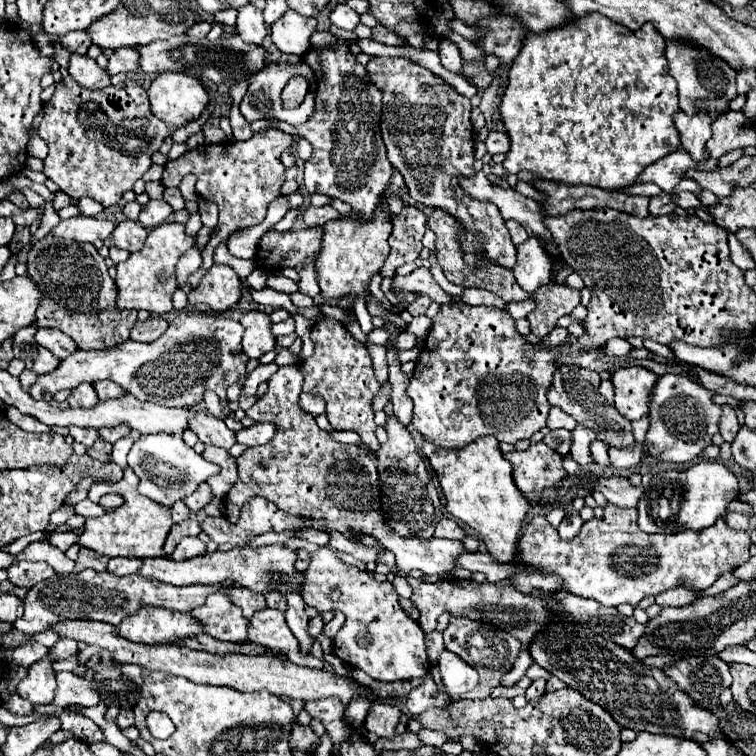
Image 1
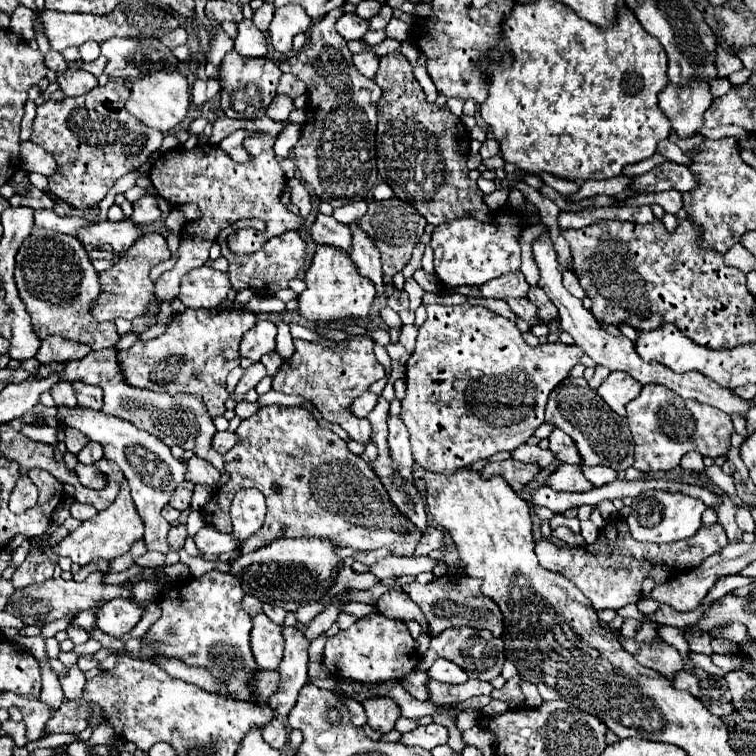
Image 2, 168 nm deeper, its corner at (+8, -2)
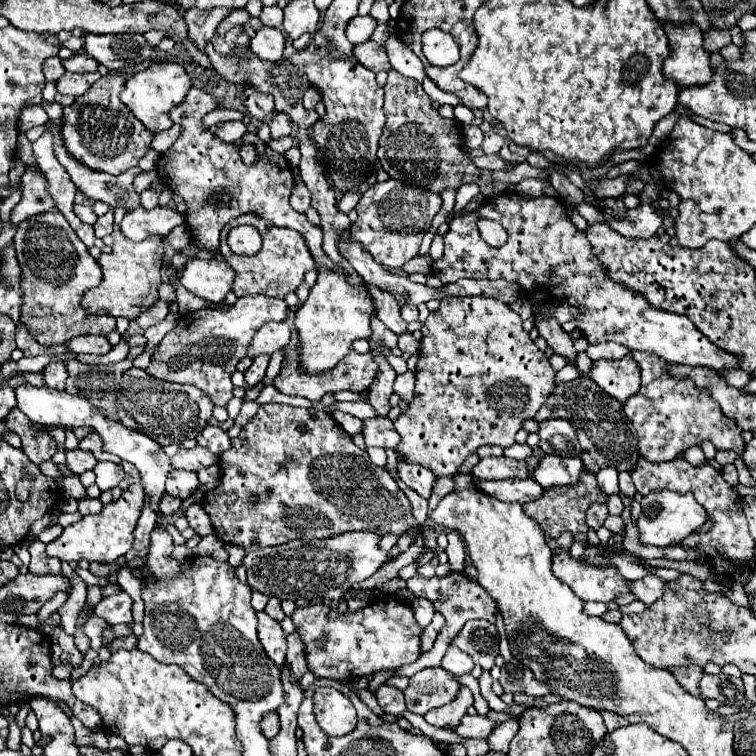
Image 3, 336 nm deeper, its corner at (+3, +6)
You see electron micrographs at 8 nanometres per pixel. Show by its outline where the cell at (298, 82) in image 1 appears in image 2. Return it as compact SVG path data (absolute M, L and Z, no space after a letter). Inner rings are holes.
M275 97L273 103L267 107L265 115L273 121L287 121L289 113L293 111L293 99L287 97Z

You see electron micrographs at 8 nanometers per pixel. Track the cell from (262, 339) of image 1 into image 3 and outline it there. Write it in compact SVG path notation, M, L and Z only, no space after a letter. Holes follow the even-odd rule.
M264 323L248 345L248 357L256 357L260 353L274 353L276 349L284 349L288 341L290 327L286 323Z

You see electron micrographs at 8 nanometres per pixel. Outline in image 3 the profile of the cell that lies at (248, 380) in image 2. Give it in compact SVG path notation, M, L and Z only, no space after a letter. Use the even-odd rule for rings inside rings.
M258 355L254 357L254 363L248 367L248 371L244 371L244 377L246 377L246 383L250 387L254 387L256 383L260 383L266 375L266 367L268 367L268 361L270 361L270 355Z

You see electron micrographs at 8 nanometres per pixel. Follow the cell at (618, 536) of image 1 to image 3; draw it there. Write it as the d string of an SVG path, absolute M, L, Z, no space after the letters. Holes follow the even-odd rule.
M556 549L552 553L552 573L584 601L610 603L622 593L630 593L632 581L624 579L614 565L586 563L576 559L568 549Z

